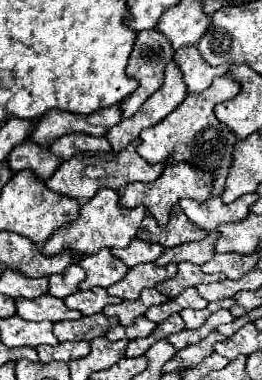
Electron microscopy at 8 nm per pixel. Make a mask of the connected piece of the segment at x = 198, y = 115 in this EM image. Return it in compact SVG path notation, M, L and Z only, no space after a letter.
M226 73L214 79L214 83L206 91L188 93L186 99L166 119L162 119L162 123L142 131L138 153L144 159L150 159L150 163L164 163L168 161L168 157L174 157L174 161L188 161L206 171L214 171L218 175L214 181L214 195L220 195L224 189L228 167L232 163L236 135L216 119L214 107L222 101L236 97L238 91L240 91L238 81L232 79L230 73Z

